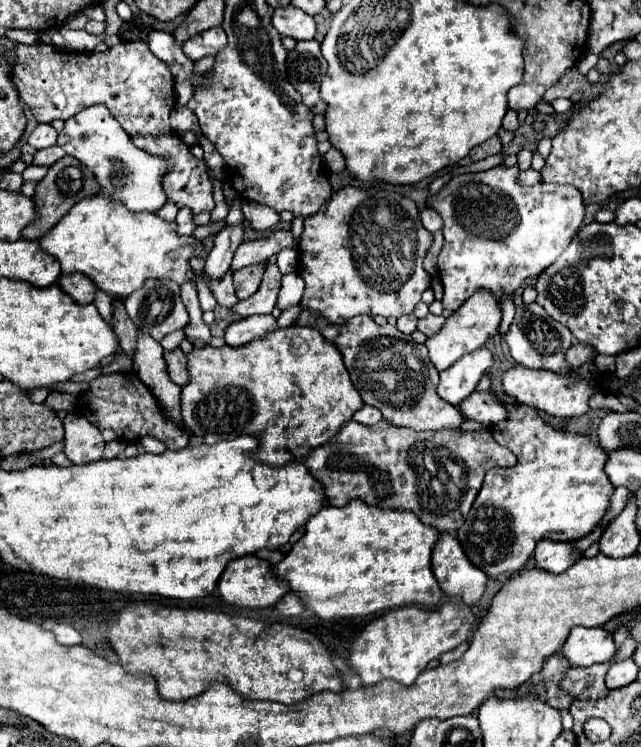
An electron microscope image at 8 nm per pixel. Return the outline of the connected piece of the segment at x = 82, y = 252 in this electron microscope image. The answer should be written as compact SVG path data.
M107 196L85 198L79 206L73 206L67 218L61 218L59 226L53 226L51 234L41 238L39 244L47 250L47 254L57 258L63 274L81 272L89 276L99 290L111 296L127 298L135 290L143 288L145 280L167 278L179 286L187 282L197 286L203 282L217 304L225 308L233 308L239 302L231 270L227 270L221 278L211 278L203 270L191 270L189 260L193 256L205 258L209 254L209 248L201 240L193 236L179 236L175 222L167 222L155 212L129 212L123 204L111 204Z

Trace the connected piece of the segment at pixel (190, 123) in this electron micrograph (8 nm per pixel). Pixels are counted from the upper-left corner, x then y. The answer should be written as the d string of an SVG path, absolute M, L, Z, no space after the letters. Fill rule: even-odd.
M175 106L171 110L171 128L175 134L181 134L181 132L201 132L199 128L199 120L195 116L195 112L191 112L187 106Z

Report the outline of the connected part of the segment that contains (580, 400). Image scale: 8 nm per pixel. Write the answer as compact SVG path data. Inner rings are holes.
M513 366L503 374L503 388L519 404L527 404L551 416L561 416L561 418L585 414L589 410L591 396L597 392L597 386L593 382L581 382L573 376L563 376L551 370L531 370L525 366Z

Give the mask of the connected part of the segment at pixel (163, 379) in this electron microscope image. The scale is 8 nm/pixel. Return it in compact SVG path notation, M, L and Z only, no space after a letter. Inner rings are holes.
M145 332L137 334L133 372L139 374L141 382L147 382L147 386L151 386L155 394L159 394L159 400L163 402L163 406L167 406L167 414L171 414L175 422L181 422L181 412L179 412L181 388L175 386L167 376L161 344L151 336L147 336Z

